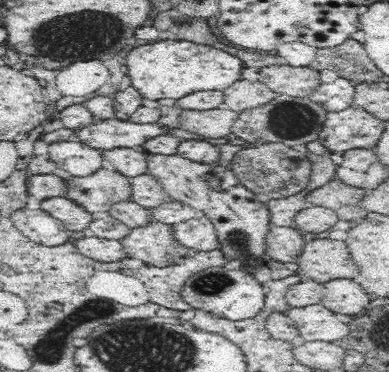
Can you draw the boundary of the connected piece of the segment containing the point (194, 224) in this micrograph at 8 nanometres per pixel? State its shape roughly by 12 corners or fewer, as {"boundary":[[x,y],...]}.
{"boundary":[[207,216],[173,224],[187,249],[221,249],[221,235]]}

